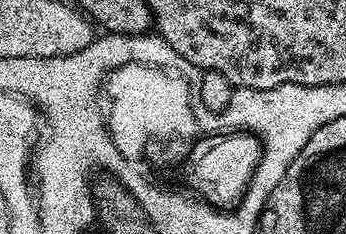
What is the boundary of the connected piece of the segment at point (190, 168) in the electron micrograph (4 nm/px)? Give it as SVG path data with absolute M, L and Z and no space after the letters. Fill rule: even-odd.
M231 130L228 136L205 136L191 148L182 161L183 180L194 195L215 208L234 209L239 199L247 193L249 182L263 157L263 142L258 135L246 130Z

